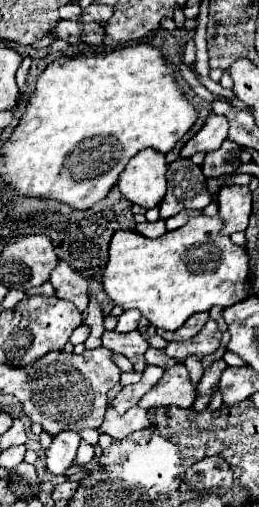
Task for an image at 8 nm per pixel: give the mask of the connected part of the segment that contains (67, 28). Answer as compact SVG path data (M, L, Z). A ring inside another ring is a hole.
M60 21L60 25L56 25L52 29L52 35L66 39L70 45L80 45L82 43L82 23L76 21Z

